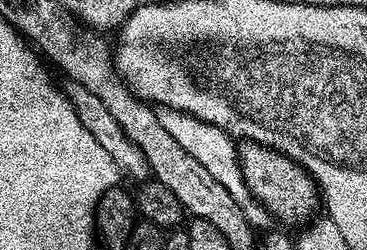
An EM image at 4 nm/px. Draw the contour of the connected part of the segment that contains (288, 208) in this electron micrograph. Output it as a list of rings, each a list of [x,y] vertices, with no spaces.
[[[244,143],[238,149],[238,155],[241,174],[252,197],[263,204],[276,221],[303,220],[306,216],[316,215],[315,207],[318,209],[321,204],[319,186],[300,164],[281,152],[266,148],[264,144]]]

